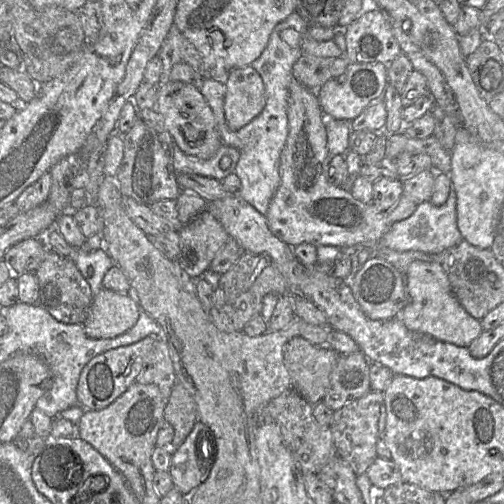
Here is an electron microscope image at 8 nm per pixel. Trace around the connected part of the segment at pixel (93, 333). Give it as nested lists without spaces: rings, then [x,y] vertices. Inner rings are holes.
[[[102,287],[93,296],[84,322],[85,333],[93,339],[117,337],[136,324],[141,311],[133,295]]]

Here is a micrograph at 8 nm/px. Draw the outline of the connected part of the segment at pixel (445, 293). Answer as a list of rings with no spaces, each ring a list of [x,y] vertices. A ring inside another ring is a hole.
[[[415,260],[407,267],[406,275],[408,300],[399,318],[409,330],[460,347],[468,347],[482,333],[480,320],[472,317],[460,304],[440,264]]]

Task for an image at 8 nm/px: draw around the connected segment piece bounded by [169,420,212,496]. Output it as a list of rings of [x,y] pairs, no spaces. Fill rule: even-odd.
[[[198,420],[184,443],[172,450],[169,473],[173,486],[183,496],[193,494],[195,489],[202,483],[203,475],[212,466],[209,462],[211,454],[209,453],[207,458],[201,455],[199,457],[196,446],[197,438],[200,436],[200,433],[206,432],[205,428],[206,426]]]

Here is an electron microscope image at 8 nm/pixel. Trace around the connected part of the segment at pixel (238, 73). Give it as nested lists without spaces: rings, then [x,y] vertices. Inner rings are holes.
[[[251,65],[230,71],[225,83],[224,113],[227,126],[237,131],[265,107],[265,86],[260,74]]]

